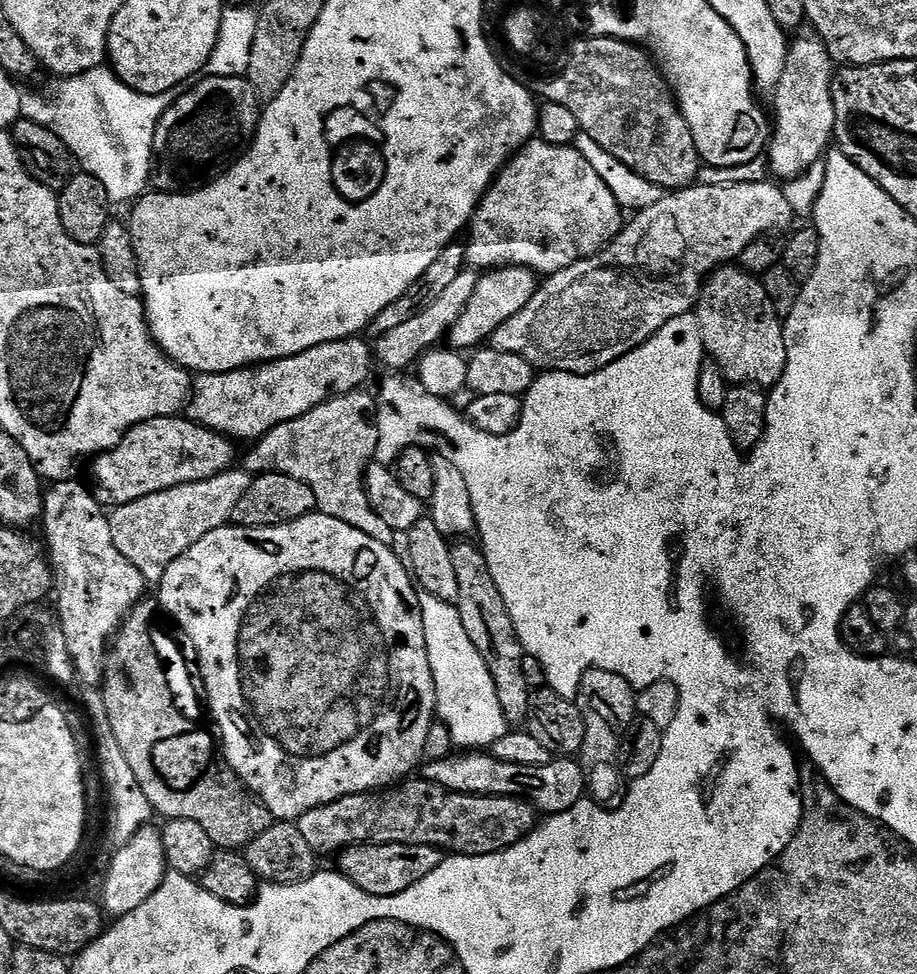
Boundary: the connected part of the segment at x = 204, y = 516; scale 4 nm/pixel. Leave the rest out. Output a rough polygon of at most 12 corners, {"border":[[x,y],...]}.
{"border":[[253,473],[119,505],[120,553],[159,581],[198,538],[225,527]]}

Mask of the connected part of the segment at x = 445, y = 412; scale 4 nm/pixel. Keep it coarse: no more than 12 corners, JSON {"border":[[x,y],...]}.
{"border":[[388,374],[379,405],[392,458],[424,432],[465,427],[447,399],[412,374]]}

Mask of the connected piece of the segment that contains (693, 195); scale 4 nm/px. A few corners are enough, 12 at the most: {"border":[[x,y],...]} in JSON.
{"border":[[704,184],[551,273],[491,347],[597,372],[794,219]]}

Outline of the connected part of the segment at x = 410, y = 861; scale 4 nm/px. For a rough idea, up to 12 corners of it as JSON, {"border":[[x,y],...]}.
{"border":[[355,844],[339,871],[375,896],[410,890],[446,859],[429,844]]}

